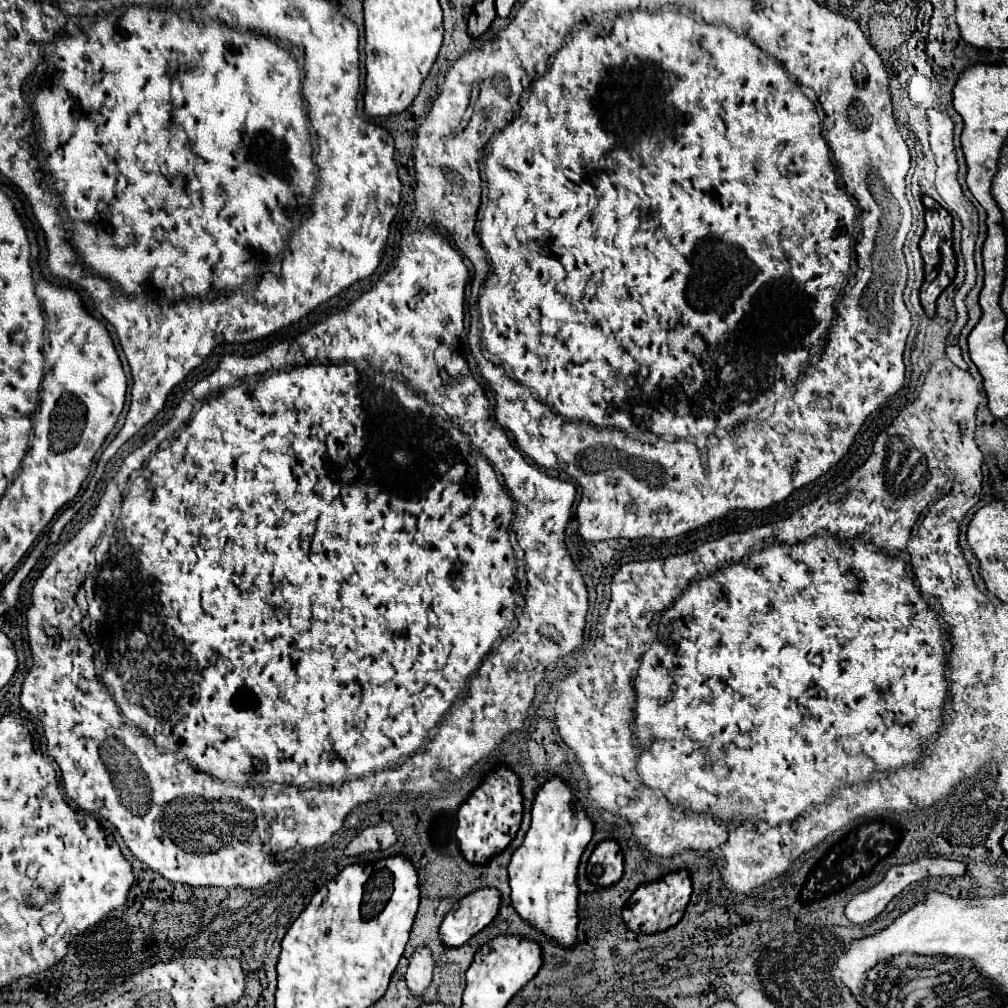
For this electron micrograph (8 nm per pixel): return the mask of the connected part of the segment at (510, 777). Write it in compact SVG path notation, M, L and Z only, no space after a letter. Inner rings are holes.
M496 766L484 776L482 784L460 804L458 808L458 828L456 838L464 858L472 864L488 862L492 856L500 854L510 840L516 836L522 822L522 794L518 774L506 766Z

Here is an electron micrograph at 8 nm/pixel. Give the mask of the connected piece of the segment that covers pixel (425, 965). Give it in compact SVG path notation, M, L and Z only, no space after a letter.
M418 946L416 952L410 958L408 970L404 974L408 988L414 994L422 994L424 988L430 986L432 982L432 968L434 968L434 960L432 960L432 952L426 946Z

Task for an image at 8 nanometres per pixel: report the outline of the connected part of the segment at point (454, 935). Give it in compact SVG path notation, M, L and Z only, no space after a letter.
M480 888L470 892L452 906L440 926L440 938L446 946L462 946L498 914L502 894L496 888Z

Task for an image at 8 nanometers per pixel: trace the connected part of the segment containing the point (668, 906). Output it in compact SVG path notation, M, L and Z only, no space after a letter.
M680 868L676 872L670 872L654 882L646 882L642 884L626 902L622 916L628 924L630 930L634 932L658 932L658 930L666 930L674 924L678 924L678 920L684 914L684 908L690 900L692 894L692 878L690 872L686 868Z

